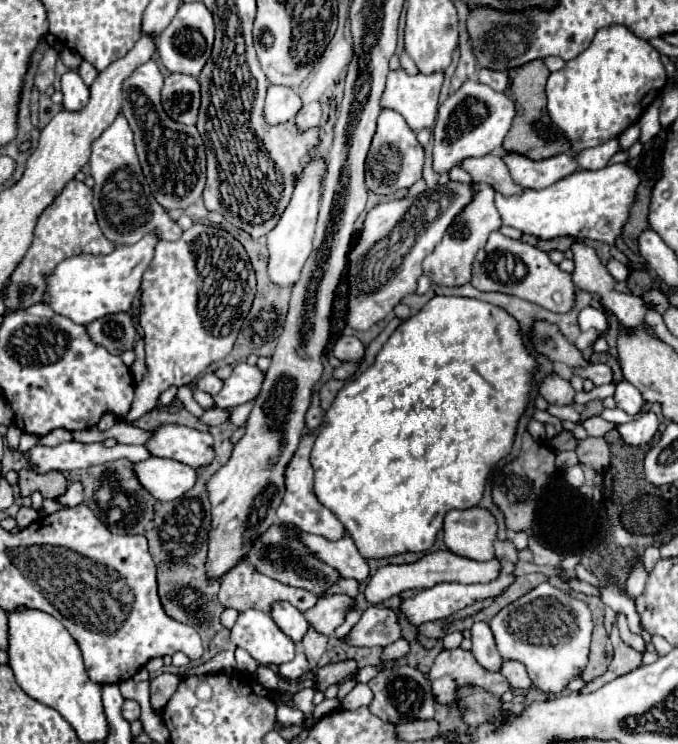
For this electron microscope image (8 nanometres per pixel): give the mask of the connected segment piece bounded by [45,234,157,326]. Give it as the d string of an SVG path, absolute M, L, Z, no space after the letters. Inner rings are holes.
M147 234L141 242L133 246L115 248L107 256L79 254L77 258L69 258L57 266L53 278L49 278L49 294L45 294L45 302L57 312L71 318L75 324L89 324L107 314L127 312L131 302L141 286L141 276L147 270L153 258L153 246L157 244L155 234Z

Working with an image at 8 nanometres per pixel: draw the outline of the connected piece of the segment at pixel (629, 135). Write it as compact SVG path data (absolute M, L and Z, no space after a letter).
M638 123L632 124L619 136L619 143L622 149L629 150L629 148L639 139L640 127Z

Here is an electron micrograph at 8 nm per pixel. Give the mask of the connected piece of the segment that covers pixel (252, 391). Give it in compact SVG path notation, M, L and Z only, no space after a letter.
M241 362L233 368L233 374L223 382L223 390L213 396L219 408L235 408L239 404L251 402L261 392L263 372L257 366Z

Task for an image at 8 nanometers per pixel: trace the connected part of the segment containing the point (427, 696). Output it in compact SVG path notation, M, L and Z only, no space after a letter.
M385 666L373 680L369 680L369 688L375 698L369 704L369 710L377 714L385 722L403 724L409 720L429 720L435 716L435 700L431 694L431 686L427 678L411 666Z

